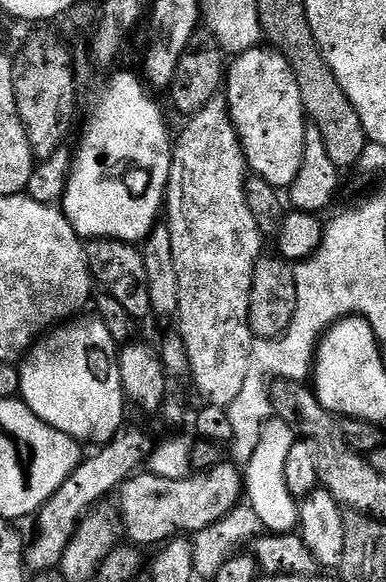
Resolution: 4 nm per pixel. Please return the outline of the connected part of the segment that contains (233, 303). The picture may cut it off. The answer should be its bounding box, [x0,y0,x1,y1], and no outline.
[164,98,264,408]

